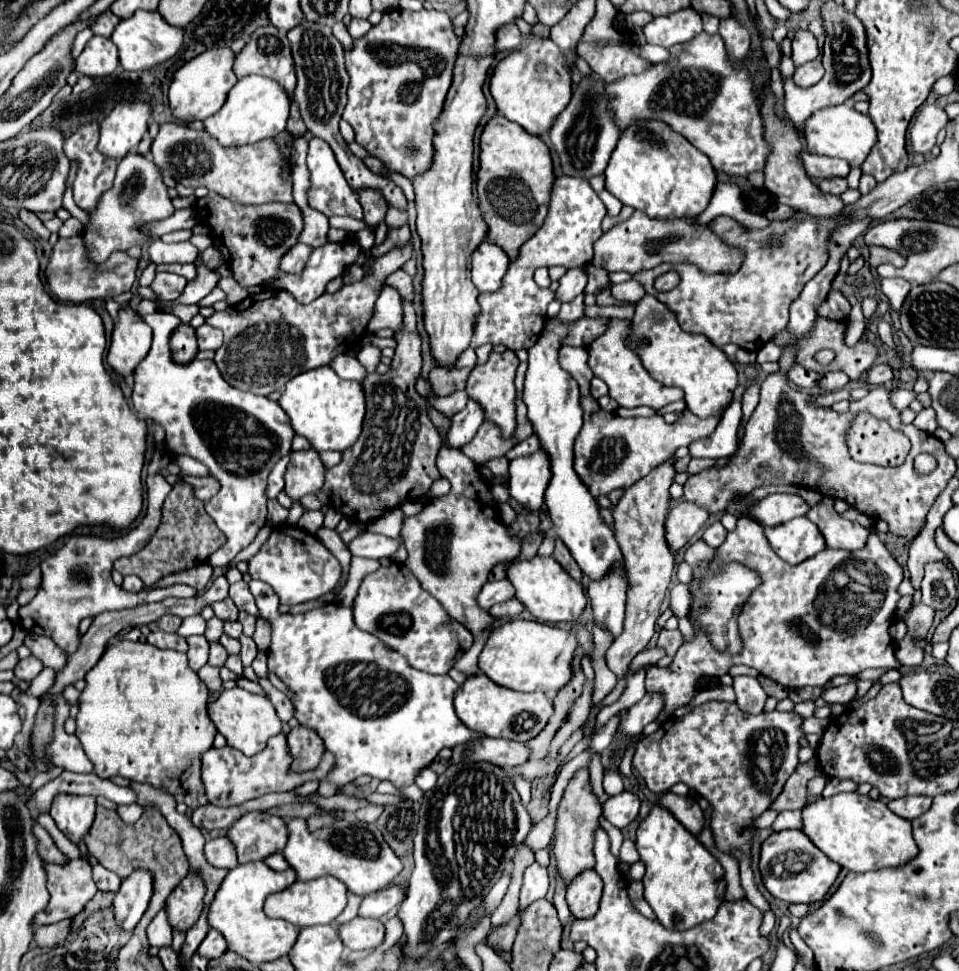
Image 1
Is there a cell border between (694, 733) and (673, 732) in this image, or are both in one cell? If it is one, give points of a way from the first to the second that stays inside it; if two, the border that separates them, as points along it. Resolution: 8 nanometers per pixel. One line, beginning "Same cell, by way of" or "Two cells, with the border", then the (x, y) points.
Same cell, by way of (682, 730)

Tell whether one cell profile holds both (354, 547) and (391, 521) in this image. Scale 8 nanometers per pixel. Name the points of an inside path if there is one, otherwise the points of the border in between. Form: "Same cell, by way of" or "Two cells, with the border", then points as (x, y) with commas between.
Two cells, with the border (367, 529), (375, 533), (380, 533), (389, 536), (393, 539), (400, 537)

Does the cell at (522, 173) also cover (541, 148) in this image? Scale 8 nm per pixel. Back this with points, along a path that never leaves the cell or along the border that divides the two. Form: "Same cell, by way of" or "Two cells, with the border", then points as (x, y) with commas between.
Same cell, by way of (526, 154)

